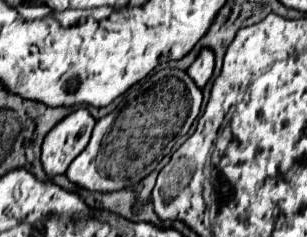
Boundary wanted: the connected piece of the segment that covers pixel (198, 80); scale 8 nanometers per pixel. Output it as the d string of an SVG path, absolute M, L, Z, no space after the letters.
M201 50L199 58L191 64L187 74L193 78L197 88L203 88L209 82L209 78L213 76L213 52L211 50Z

